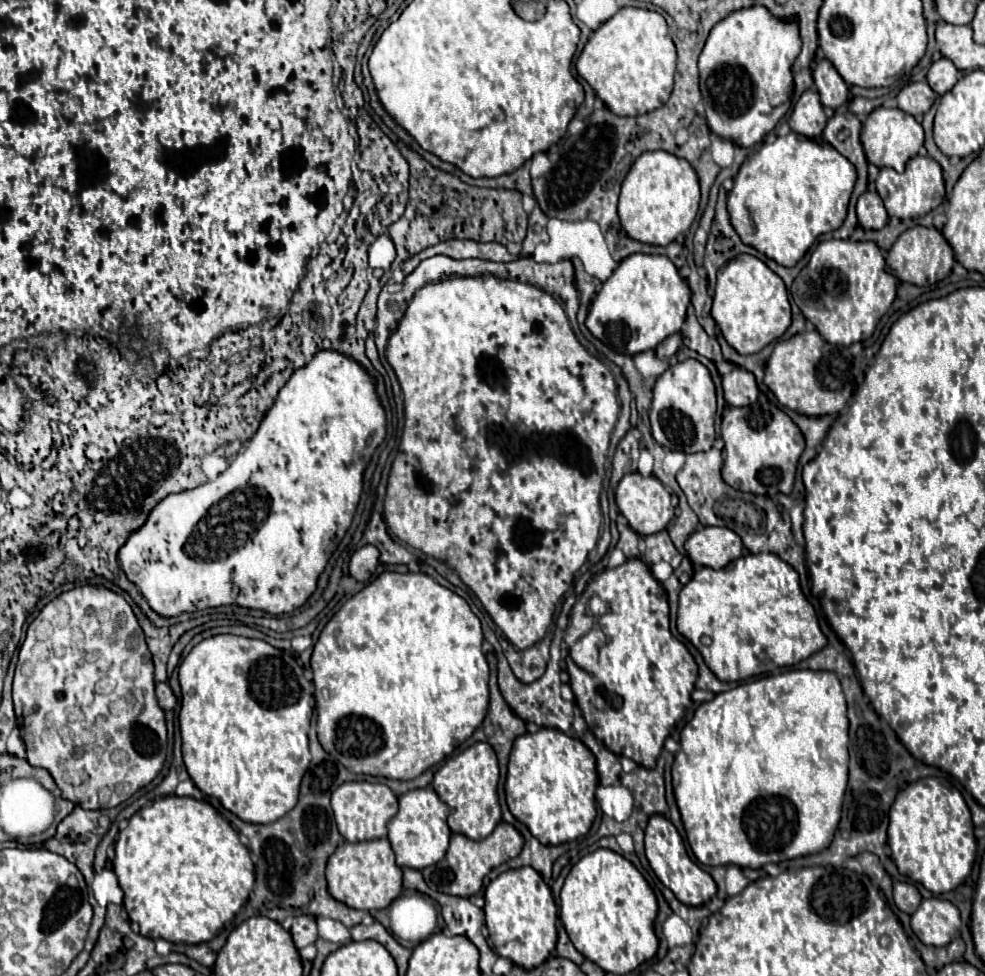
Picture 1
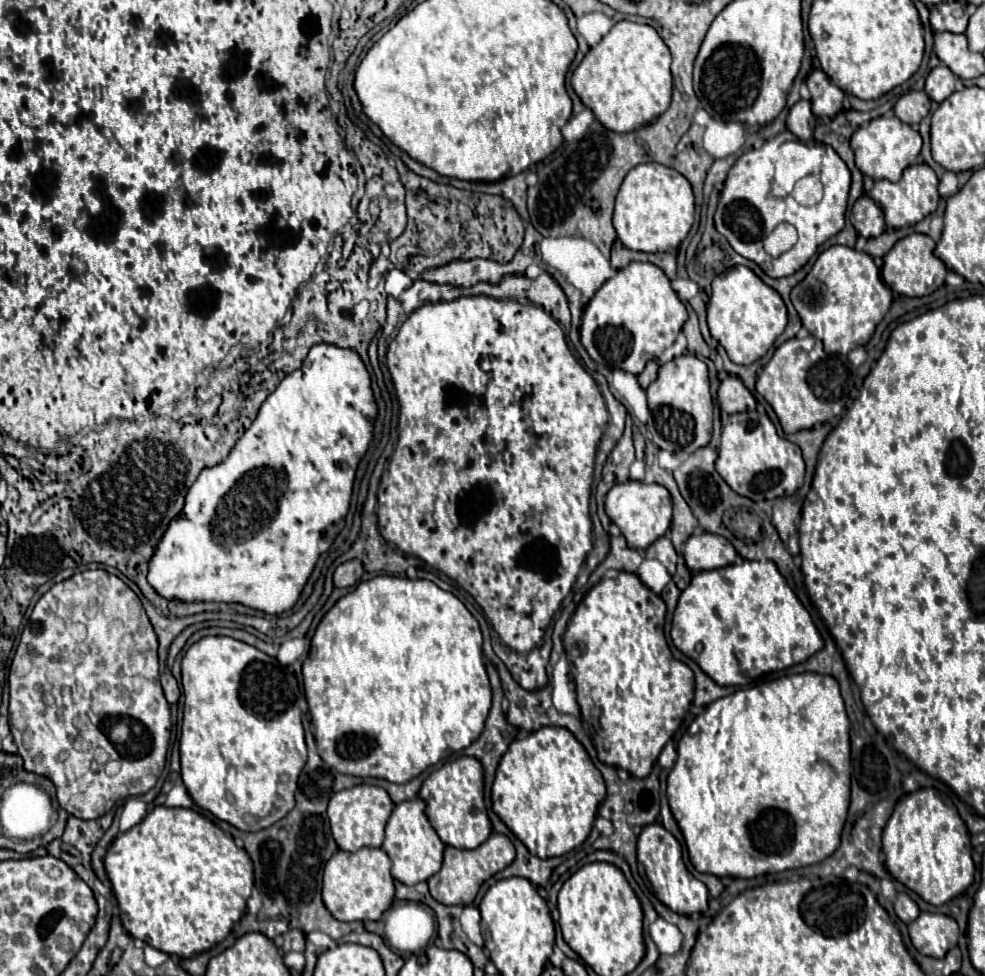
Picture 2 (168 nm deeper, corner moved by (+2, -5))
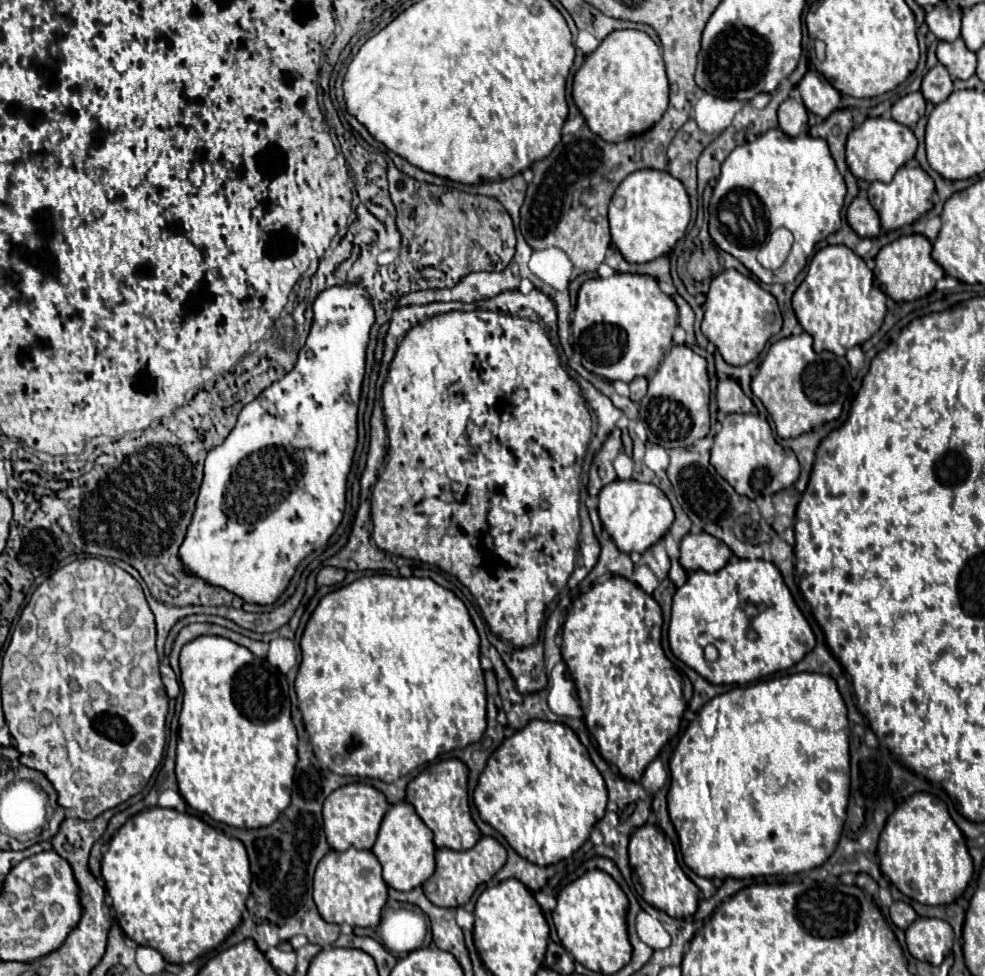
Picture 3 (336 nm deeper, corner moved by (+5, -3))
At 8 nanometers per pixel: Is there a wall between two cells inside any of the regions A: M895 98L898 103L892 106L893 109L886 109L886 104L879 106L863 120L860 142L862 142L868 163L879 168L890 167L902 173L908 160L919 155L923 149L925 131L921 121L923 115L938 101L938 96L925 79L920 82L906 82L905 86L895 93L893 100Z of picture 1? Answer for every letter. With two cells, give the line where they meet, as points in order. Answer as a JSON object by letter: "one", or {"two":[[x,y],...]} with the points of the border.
{"A":{"two":[[895,106],[908,112],[920,122]]}}

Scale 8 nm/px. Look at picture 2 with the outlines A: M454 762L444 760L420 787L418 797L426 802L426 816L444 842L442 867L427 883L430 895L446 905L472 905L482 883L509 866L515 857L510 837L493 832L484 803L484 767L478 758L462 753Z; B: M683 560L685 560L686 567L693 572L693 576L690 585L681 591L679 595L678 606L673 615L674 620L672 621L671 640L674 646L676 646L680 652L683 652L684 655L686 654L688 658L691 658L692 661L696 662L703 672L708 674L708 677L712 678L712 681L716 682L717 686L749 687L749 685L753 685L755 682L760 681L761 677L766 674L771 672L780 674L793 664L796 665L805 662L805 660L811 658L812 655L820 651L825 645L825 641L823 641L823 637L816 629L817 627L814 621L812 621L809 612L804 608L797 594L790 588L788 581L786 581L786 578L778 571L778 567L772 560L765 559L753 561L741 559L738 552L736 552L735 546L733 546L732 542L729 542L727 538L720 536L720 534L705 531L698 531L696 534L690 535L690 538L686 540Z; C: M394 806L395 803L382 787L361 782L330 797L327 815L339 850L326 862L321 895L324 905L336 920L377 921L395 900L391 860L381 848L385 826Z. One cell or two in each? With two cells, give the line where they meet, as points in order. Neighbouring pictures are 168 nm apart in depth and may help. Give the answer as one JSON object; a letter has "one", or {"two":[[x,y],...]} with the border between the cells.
{"A":{"two":[[493,833],[483,842],[472,848],[445,845]]},"B":{"two":[[739,558],[733,563],[716,569],[700,570],[693,573]]},"C":{"two":[[380,847],[364,846],[355,851],[339,850]]}}

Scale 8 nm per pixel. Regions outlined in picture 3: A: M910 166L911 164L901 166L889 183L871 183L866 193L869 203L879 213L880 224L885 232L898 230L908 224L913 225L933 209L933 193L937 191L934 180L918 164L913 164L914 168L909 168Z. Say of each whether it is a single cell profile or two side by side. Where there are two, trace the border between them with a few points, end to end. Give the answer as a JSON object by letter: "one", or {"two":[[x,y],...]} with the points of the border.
{"A":"one"}

